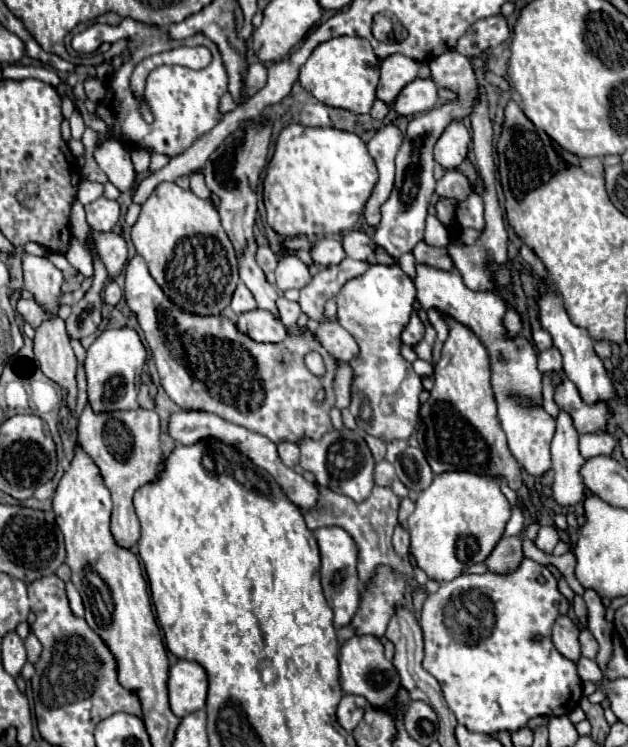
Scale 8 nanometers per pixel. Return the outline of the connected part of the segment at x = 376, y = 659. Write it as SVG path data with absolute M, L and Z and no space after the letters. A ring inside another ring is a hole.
M352 637L340 647L340 685L344 693L362 695L370 705L390 707L392 695L396 695L396 687L400 687L400 675L396 667L386 661L384 647L376 637Z

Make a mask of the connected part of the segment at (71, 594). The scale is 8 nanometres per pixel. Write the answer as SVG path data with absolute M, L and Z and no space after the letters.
M72 581L66 583L66 593L68 593L68 599L70 599L70 609L72 609L72 613L76 613L78 617L84 617L84 603L82 603L82 597L80 597L80 593L76 591L76 587L74 587Z

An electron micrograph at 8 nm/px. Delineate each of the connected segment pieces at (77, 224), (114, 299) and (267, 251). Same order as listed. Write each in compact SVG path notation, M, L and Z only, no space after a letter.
M78 199L72 203L70 231L72 231L72 235L74 235L80 243L86 243L86 239L88 239L88 223L86 223L86 217L84 217L84 207L82 207L82 203L80 203Z
M110 281L104 289L104 303L108 305L118 305L118 301L122 299L122 289L118 287L116 281Z
M258 247L256 261L258 261L258 265L260 265L260 269L262 269L264 273L274 271L274 269L276 269L276 265L278 265L278 259L276 259L276 255L272 253L272 249L270 249L270 247Z

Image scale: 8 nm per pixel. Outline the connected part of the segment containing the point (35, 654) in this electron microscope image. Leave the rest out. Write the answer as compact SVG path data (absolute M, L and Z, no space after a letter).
M30 633L26 639L24 639L24 645L26 645L26 651L28 651L28 661L34 665L38 659L40 659L40 653L42 653L42 645L40 641Z

